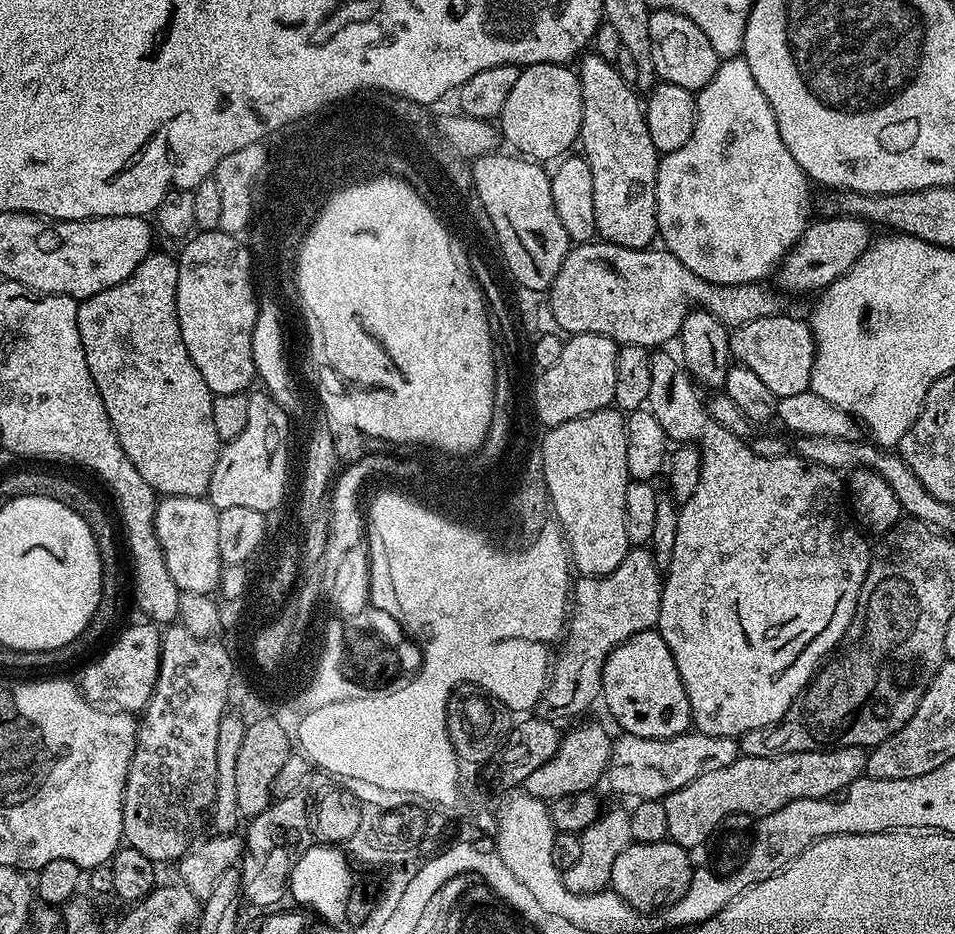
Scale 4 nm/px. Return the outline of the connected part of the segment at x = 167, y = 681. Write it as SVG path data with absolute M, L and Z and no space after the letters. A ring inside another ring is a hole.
M183 626L165 627L160 638L160 669L158 670L156 685L152 691L152 697L148 700L148 705L144 707L138 720L136 749L132 755L130 770L126 774L126 786L124 787L124 801L122 802L122 830L124 835L122 840L127 847L139 850L141 854L146 854L146 858L150 858L160 866L163 866L167 860L179 862L194 847L201 835L199 832L203 830L204 824L206 828L206 821L209 819L214 806L216 787L218 786L218 722L222 722L222 718L226 714L227 708L224 707L228 704L228 691L232 688L232 670L234 674L234 658L232 662L231 654L218 641L219 639L216 638L190 634L190 630L186 630Z

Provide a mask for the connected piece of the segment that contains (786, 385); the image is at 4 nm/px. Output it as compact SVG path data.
M788 315L754 318L754 322L731 329L728 338L732 360L739 367L754 370L777 398L809 391L816 361L816 339L812 337L811 323Z

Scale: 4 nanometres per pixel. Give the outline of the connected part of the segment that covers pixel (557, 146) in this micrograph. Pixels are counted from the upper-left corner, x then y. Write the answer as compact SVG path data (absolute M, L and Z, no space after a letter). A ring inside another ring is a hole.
M530 64L520 68L518 74L518 82L514 82L514 87L510 89L510 94L506 98L506 106L502 106L498 117L498 132L501 137L504 136L513 144L515 151L521 157L531 158L536 162L545 162L544 160L555 161L557 158L563 157L569 151L571 144L575 145L580 138L580 127L582 126L582 86L580 85L580 77L575 67L567 64Z

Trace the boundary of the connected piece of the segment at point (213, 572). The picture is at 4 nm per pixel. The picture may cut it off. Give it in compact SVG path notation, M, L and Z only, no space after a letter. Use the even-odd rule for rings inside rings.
M165 496L156 505L156 533L166 558L166 570L181 592L212 594L219 589L222 561L218 550L218 510L204 496Z

